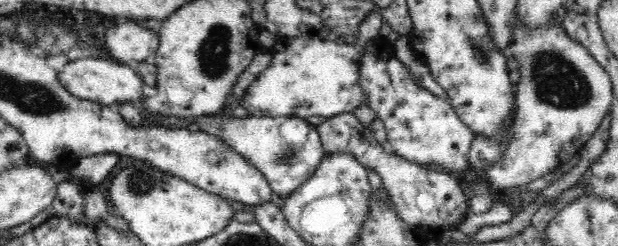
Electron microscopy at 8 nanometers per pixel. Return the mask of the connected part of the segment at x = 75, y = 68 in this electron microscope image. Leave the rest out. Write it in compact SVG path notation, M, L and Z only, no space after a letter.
M87 57L69 61L59 72L59 81L73 96L81 100L92 100L93 102L115 107L123 102L141 100L143 95L143 79L137 74L134 64L123 64L109 57L99 58Z

